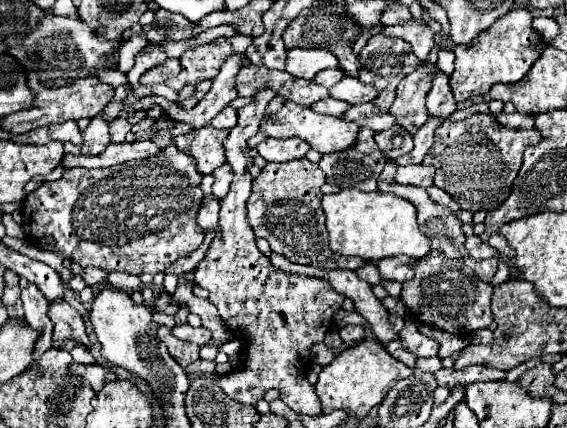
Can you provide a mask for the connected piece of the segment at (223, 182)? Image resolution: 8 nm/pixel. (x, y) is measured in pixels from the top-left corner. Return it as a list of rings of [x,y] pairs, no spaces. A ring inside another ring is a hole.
[[[228,163],[220,165],[214,173],[214,185],[212,185],[212,193],[216,199],[222,199],[228,193],[228,187],[232,183],[232,167]]]

